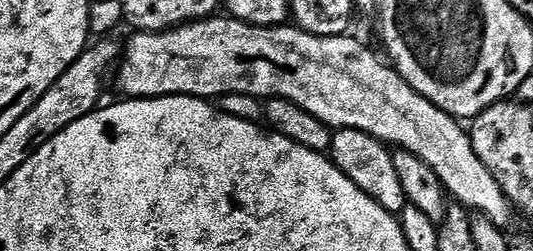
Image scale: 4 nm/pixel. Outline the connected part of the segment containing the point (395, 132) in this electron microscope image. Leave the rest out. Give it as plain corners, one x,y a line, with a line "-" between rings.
212,16
209,18
200,18
199,21
197,21
197,22
188,22
182,26
177,26
177,27
174,27
169,30
161,30
158,32
132,33
133,36
131,39
128,40
127,46
126,46
126,42
125,42
125,49
122,51
122,54
121,54
121,65
118,67
118,70
120,69
119,70
119,86
121,89
124,90
125,93
127,93
124,95
126,95
126,97
128,99
170,98
172,94
184,94
187,98
201,98
204,100
218,100
221,97
223,97
224,94
248,94
249,96
253,96
254,98
258,98
260,100
266,100
268,98
284,98
285,100
289,100
293,104
297,104
301,108
305,108
305,112
309,112
313,116
317,116
317,120
321,120
327,126
330,126
332,128
338,128
340,130
360,130
361,132
365,132
369,136
373,136
374,138
379,139
379,141
384,144
390,144
392,147
409,151
410,154
417,156
425,164
429,164
429,168
433,168
433,172
437,172
437,176
439,177
440,180
443,181
443,186
447,189
448,195
450,195
450,197
452,199
454,199
454,201
456,203
462,204
464,207
470,208
472,211
478,212
484,218
493,220
494,222
496,222
496,224
498,224
498,226
506,227
508,225
507,221
509,221
511,218
511,213
513,213
513,207
511,205
511,202
507,198
507,193
505,193
505,191
503,191
503,189
501,188
501,184
497,184
497,180
493,176
493,172
489,172
489,168
487,168
485,166
485,164
483,163
483,161
479,159
479,156
478,156
477,152
475,151
473,144
471,143
470,133
468,133
468,131
466,129
464,129
464,127
463,127
463,130
461,127
459,127
459,126
462,126
460,119
454,118
451,114
445,113
445,111
442,110
441,108
437,108
436,106
434,106
434,104
431,103
430,100
427,99
425,96
421,96
419,93
417,93
417,91
414,90
414,88
412,88
412,86
410,86
409,83
407,83
404,78
402,78
402,76
399,74
399,71
395,69
394,65
388,64
386,61
384,61
385,63
383,63
382,60
379,59
378,56
375,55
374,52
371,51
369,47
366,46
365,43
358,42
357,39
351,38
352,36
347,36
347,37
340,36
334,40
324,40
324,38
322,38
321,36
317,36
316,34
310,34
309,32
305,32
304,30
299,29
299,27
294,24
284,24
284,25
279,25
279,26
253,26
248,22
244,22
241,19
232,18
230,16
223,16
223,18
219,18
219,17
220,16

